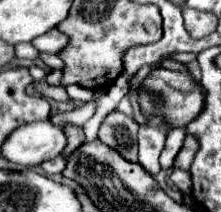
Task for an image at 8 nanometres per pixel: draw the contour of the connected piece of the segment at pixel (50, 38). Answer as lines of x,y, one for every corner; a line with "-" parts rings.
57,28
55,32
47,32
45,36
39,36
37,40
33,40
33,46
39,52
47,52
47,54
59,54
61,50
65,50
67,44
69,44
69,36
65,36

